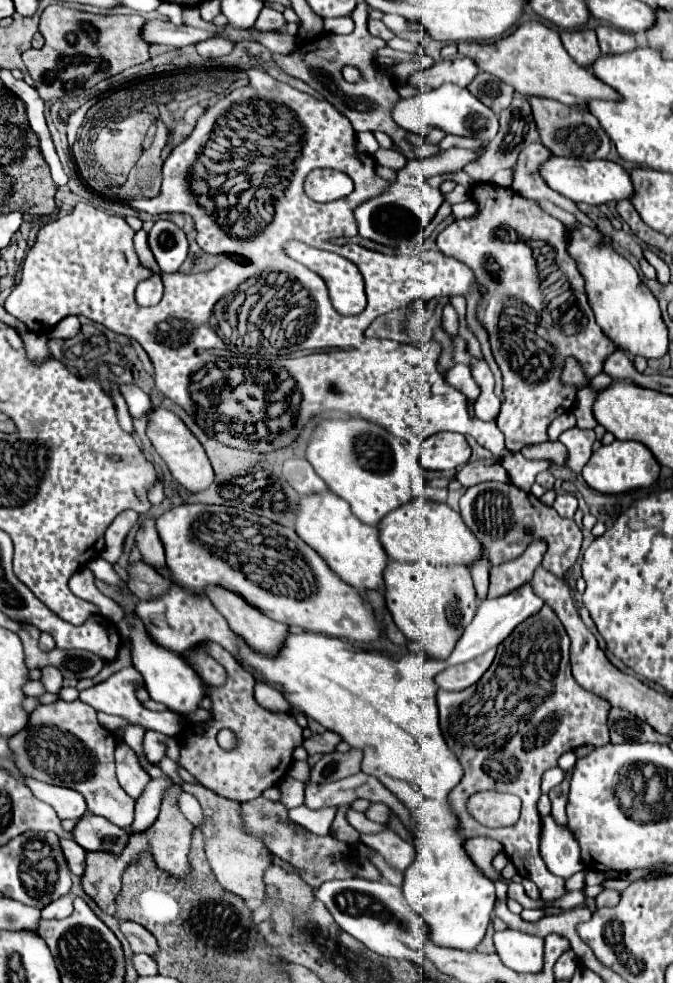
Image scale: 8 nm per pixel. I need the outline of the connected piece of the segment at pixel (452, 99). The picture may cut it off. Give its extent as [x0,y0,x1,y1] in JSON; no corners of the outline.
[392,84,498,140]

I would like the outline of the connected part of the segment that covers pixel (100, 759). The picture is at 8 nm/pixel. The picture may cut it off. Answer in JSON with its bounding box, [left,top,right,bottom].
[8,700,134,830]

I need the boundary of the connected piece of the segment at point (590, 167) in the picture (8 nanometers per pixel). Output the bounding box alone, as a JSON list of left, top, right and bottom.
[540,156,634,204]

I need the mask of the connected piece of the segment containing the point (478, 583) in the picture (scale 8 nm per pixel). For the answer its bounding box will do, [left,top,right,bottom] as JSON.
[472,550,490,600]

